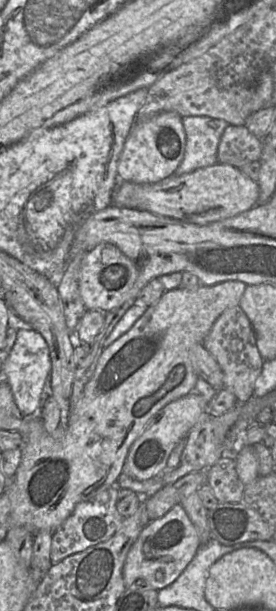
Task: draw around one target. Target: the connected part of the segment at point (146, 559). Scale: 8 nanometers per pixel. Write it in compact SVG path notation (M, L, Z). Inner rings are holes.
M180 504L174 505L162 517L150 521L141 531L135 543L129 549L123 566L125 587L144 579L148 585L160 590L173 583L194 558L201 542L196 528ZM162 571L164 578L156 579L156 573Z

